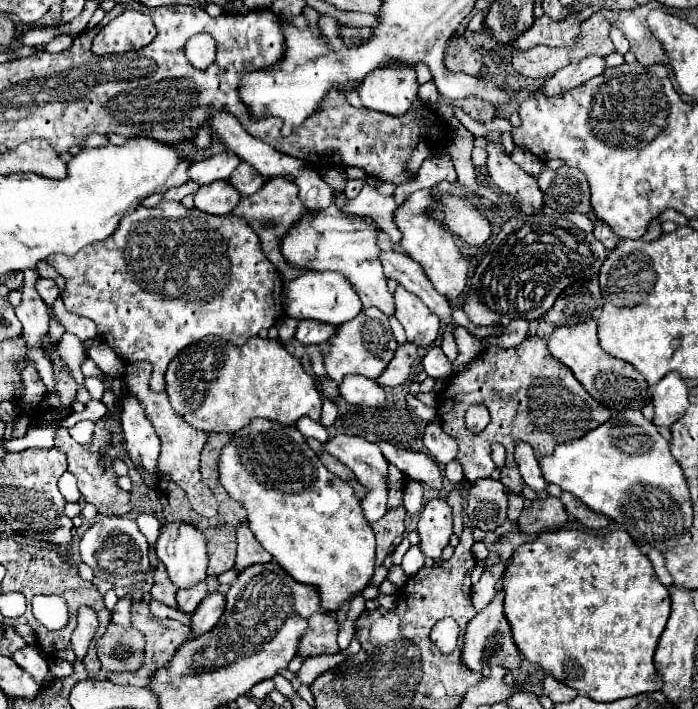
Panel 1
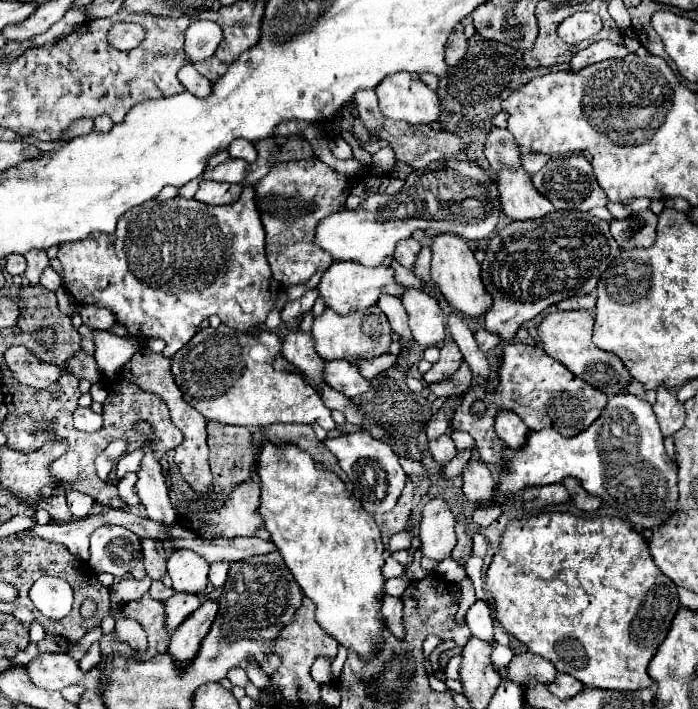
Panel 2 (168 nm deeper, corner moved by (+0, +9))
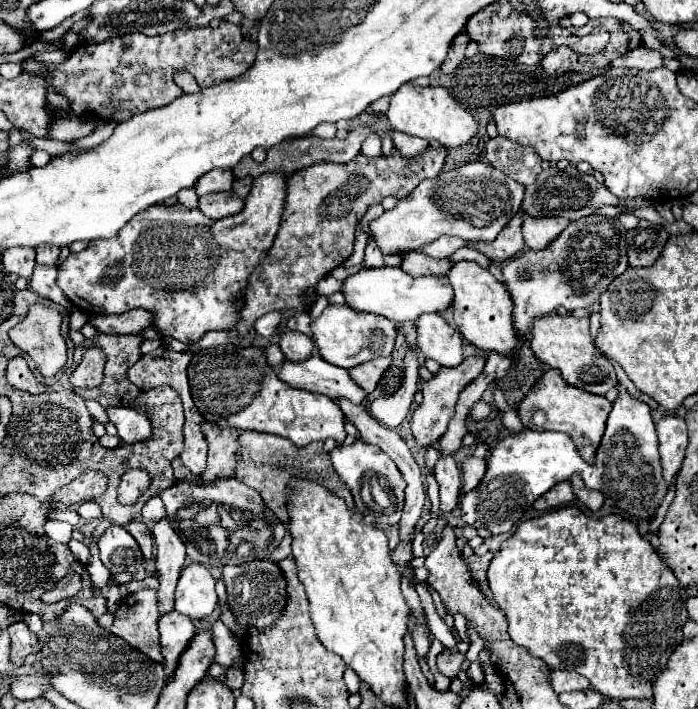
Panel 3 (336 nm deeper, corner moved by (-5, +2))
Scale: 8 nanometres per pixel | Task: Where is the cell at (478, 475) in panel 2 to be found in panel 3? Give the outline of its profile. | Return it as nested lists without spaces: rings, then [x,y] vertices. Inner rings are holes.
[[[467,458],[461,466],[463,470],[463,492],[471,492],[473,488],[477,488],[477,484],[481,482],[481,476],[485,476],[485,468],[487,462],[483,458]]]

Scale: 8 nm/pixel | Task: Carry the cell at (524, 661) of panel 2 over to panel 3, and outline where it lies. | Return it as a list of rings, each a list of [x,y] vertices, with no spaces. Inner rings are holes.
[[[549,668],[549,682],[553,686],[553,690],[559,692],[569,692],[569,690],[581,690],[581,688],[589,688],[589,680],[585,680],[581,674],[577,672],[569,672],[569,670],[555,670]]]

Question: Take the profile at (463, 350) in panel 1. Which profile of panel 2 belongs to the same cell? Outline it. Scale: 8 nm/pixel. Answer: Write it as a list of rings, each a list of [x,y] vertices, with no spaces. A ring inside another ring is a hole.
[[[464,363],[454,373],[454,377],[450,377],[448,381],[436,383],[436,385],[428,385],[428,387],[436,397],[452,397],[452,395],[464,395],[470,389],[470,385],[472,385],[472,371],[468,363]]]

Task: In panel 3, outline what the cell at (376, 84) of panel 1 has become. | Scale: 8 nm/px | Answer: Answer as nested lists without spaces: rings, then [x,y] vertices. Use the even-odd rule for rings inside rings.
[[[403,84],[391,96],[387,118],[395,130],[401,130],[405,134],[419,136],[425,140],[439,140],[447,148],[467,144],[477,134],[475,118],[457,100],[453,100],[453,96],[441,86],[421,88],[413,84]]]

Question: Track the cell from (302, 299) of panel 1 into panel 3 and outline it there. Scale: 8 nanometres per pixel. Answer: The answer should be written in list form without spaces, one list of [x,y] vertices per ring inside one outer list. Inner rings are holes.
[[[361,268],[357,274],[351,274],[343,280],[341,288],[345,304],[357,312],[373,312],[385,316],[393,322],[415,322],[423,312],[443,312],[453,302],[453,292],[445,280],[439,276],[421,276],[413,278],[401,268]]]

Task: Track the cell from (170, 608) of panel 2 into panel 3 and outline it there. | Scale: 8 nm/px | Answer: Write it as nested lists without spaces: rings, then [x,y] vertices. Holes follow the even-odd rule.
[[[177,610],[169,612],[169,616],[161,616],[159,620],[161,634],[161,652],[165,656],[165,674],[167,678],[173,674],[181,652],[187,648],[189,640],[195,636],[195,626],[189,616],[177,614]]]

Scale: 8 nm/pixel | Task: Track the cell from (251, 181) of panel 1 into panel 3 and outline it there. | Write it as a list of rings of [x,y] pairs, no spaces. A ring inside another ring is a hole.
[[[231,168],[229,170],[213,170],[205,176],[201,176],[201,180],[197,180],[195,192],[197,192],[197,196],[211,194],[211,192],[225,192],[225,190],[233,188],[233,182],[235,182],[235,176],[233,176]]]

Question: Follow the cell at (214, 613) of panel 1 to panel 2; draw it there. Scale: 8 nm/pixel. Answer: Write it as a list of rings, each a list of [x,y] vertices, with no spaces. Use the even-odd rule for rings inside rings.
[[[204,601],[200,609],[196,609],[196,613],[188,617],[180,625],[180,629],[176,629],[176,633],[172,633],[168,653],[172,655],[178,667],[188,667],[190,661],[196,657],[202,639],[208,635],[212,627],[216,611],[218,605],[214,601]]]

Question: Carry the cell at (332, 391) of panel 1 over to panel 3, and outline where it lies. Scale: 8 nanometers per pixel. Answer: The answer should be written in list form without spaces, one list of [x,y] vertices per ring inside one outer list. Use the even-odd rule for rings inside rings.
[[[287,330],[281,334],[279,346],[289,362],[303,362],[309,356],[313,356],[313,352],[315,352],[313,338],[305,336],[301,332],[293,332],[293,330]]]

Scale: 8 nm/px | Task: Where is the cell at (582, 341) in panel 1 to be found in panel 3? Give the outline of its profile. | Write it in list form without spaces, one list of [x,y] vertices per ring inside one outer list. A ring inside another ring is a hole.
[[[549,314],[533,322],[531,334],[533,334],[531,350],[535,352],[535,356],[547,366],[557,368],[567,384],[599,396],[605,396],[611,388],[617,386],[617,376],[611,360],[605,358],[601,352],[597,352],[597,348],[593,346],[593,338],[589,332],[589,318],[577,318],[573,314],[569,316]]]

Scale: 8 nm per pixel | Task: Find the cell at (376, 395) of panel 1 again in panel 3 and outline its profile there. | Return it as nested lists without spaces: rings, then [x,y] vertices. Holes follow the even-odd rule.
[[[315,352],[313,358],[307,358],[305,362],[287,362],[281,366],[277,376],[291,384],[293,388],[303,388],[309,392],[325,394],[333,400],[347,398],[353,404],[361,404],[365,400],[365,390],[353,382],[349,372],[345,368],[337,368]]]

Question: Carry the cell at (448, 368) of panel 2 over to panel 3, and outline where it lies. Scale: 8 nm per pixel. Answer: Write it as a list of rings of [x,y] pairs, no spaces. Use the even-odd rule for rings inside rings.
[[[467,356],[457,368],[445,368],[441,366],[439,372],[421,384],[421,392],[423,392],[423,402],[417,406],[417,410],[413,412],[413,418],[411,418],[411,430],[413,430],[413,436],[417,440],[419,446],[429,446],[433,444],[437,438],[441,438],[447,430],[447,424],[449,420],[453,418],[455,414],[455,402],[457,402],[457,396],[459,392],[471,382],[475,380],[481,370],[483,370],[483,356]]]

